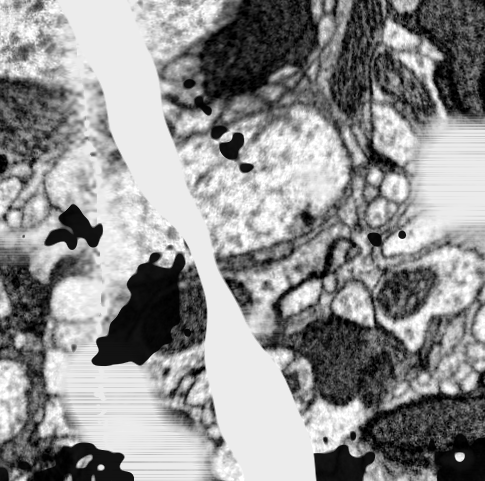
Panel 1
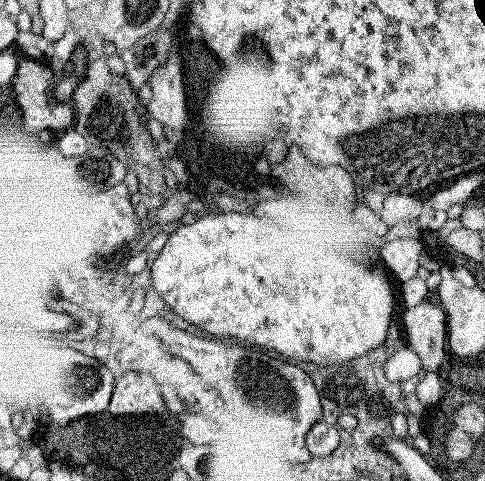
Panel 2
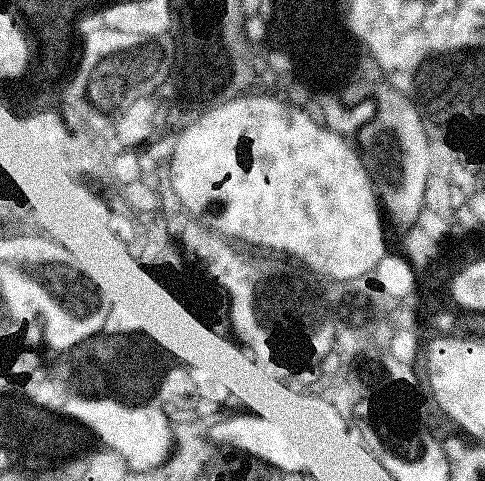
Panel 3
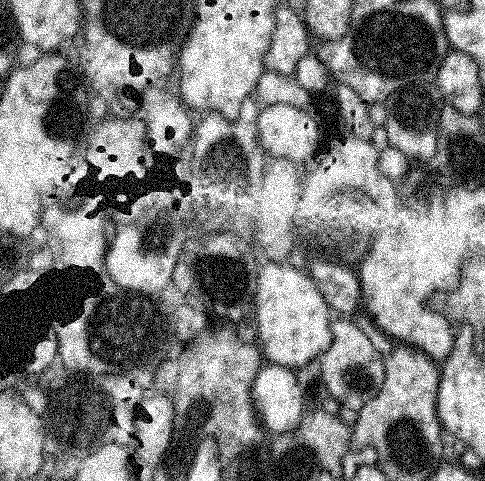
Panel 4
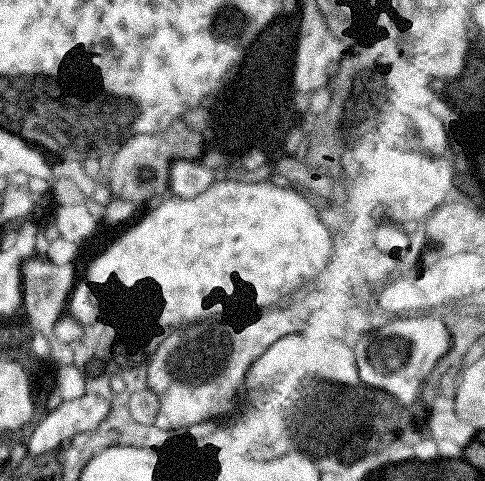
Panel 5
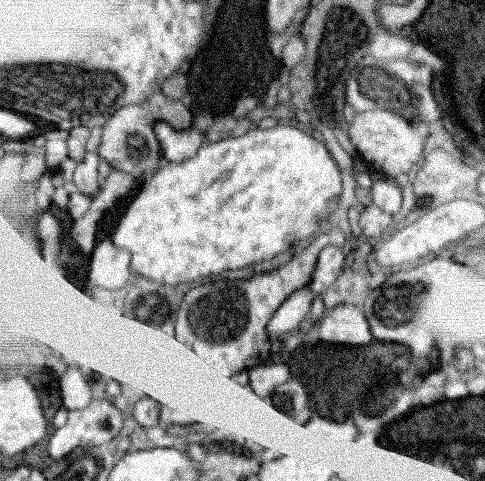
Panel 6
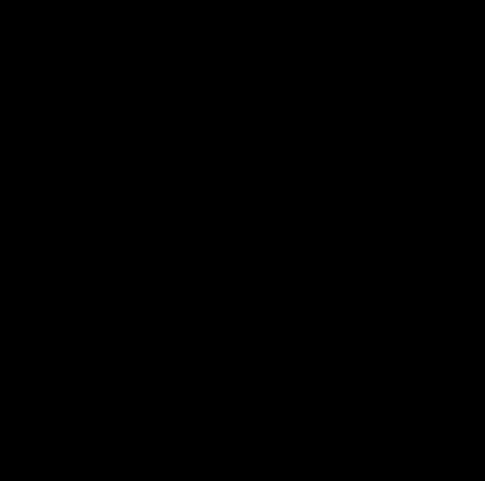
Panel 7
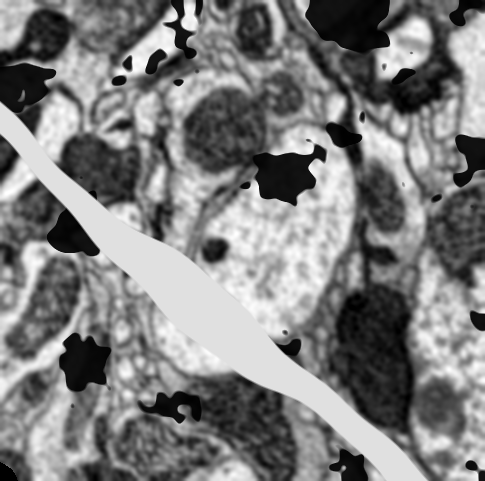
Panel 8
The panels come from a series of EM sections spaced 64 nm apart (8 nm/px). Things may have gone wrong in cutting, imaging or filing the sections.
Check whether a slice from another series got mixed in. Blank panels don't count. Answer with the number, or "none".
4

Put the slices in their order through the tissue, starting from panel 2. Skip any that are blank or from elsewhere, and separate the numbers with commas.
2, 5, 6, 1, 3, 8

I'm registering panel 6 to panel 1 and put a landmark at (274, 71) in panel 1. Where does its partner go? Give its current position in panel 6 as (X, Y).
(241, 97)

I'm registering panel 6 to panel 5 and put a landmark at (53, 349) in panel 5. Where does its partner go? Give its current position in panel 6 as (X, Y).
(51, 366)

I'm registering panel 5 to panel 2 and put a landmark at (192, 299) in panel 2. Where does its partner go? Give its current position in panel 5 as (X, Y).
(281, 269)

